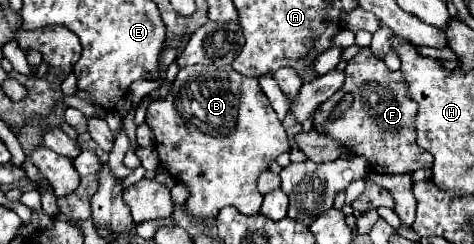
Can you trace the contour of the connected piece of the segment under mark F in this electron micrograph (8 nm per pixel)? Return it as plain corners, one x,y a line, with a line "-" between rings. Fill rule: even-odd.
364,47
354,59
348,61
344,87
320,105
320,111
314,119
314,129
336,137
344,143
344,147
350,147
352,153
366,157
372,171
376,173
414,173
418,169
432,167
432,153
424,151
414,141
416,113
418,107
406,93
406,81
402,81
402,73
390,71
382,59
378,59
368,47
-
346,93
352,95
352,105
346,109
346,113
342,113
342,117
338,117
336,121
328,121
332,109
344,99

